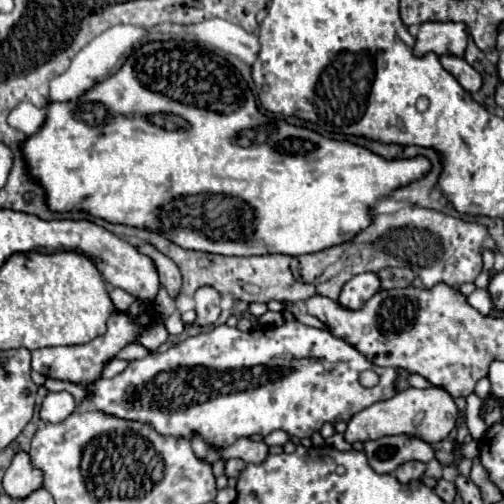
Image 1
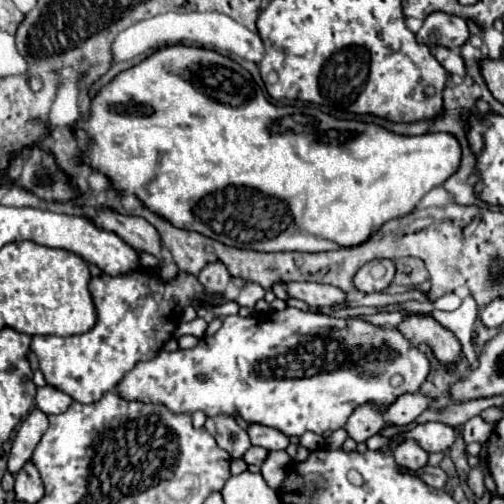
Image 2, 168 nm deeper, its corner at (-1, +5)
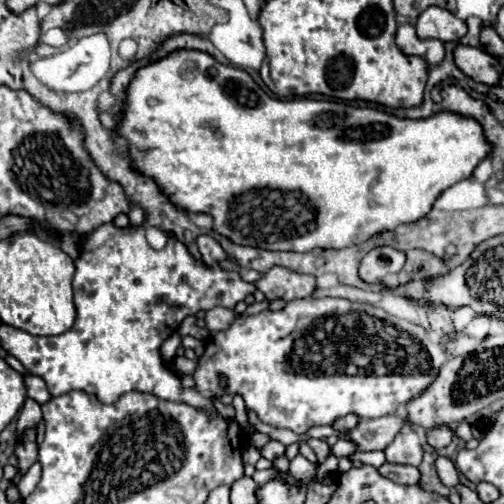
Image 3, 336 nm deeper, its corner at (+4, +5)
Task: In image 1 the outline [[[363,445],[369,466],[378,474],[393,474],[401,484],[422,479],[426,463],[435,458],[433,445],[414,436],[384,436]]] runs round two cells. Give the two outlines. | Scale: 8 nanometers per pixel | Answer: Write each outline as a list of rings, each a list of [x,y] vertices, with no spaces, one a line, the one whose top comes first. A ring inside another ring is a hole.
[[[384,436],[363,445],[369,466],[378,474],[393,474],[406,462],[427,463],[435,458],[433,445],[414,436]]]
[[[411,461],[398,467],[393,475],[401,484],[408,484],[412,480],[422,479],[425,475],[426,463]]]

